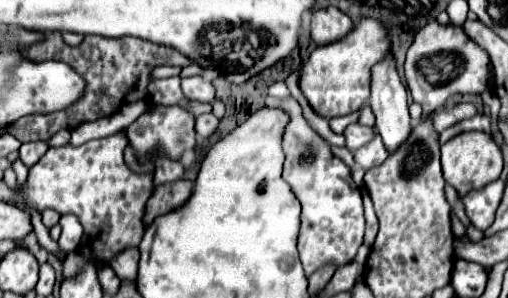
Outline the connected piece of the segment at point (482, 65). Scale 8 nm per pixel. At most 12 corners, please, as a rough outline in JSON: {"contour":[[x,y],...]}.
{"contour":[[429,21],[405,81],[423,117],[483,93],[489,55],[457,25]]}

